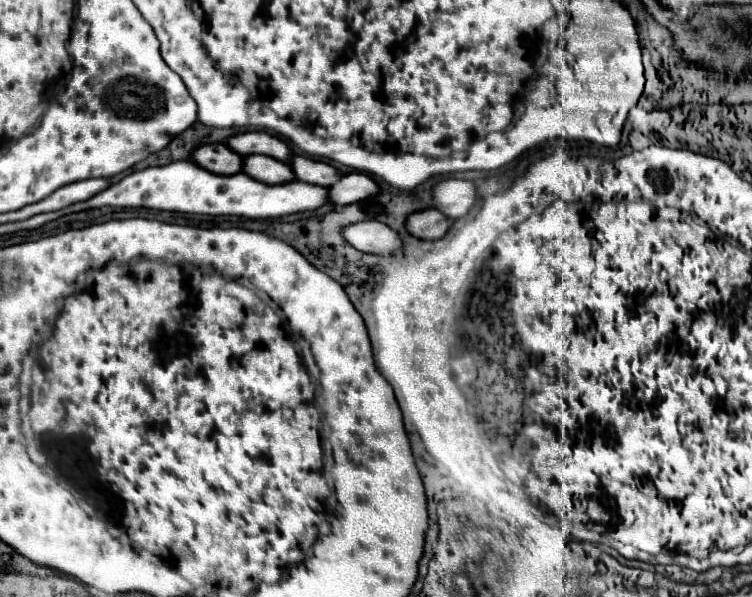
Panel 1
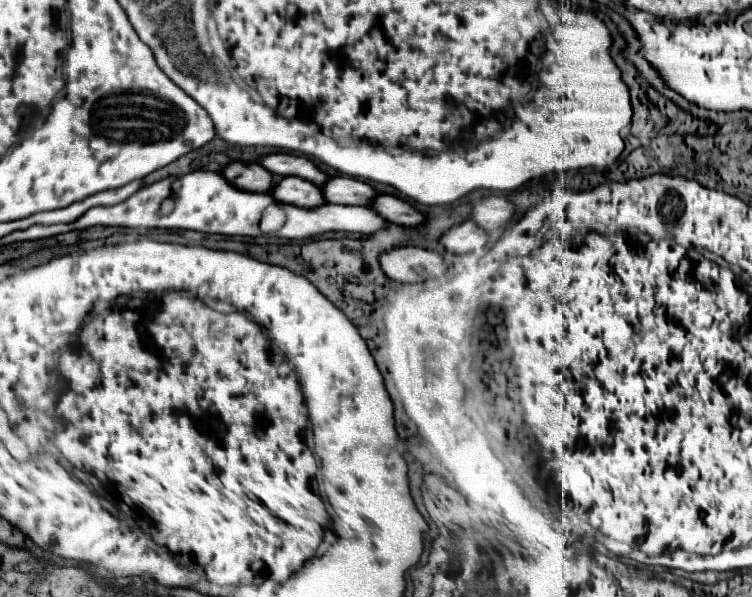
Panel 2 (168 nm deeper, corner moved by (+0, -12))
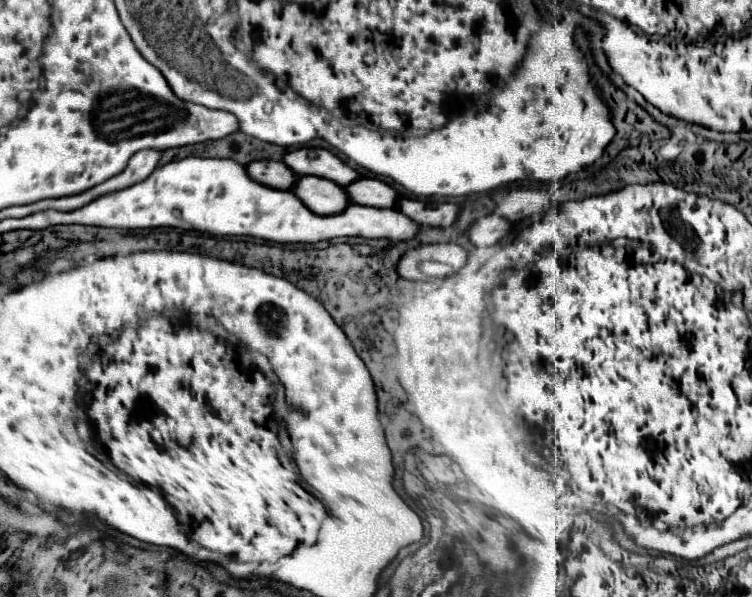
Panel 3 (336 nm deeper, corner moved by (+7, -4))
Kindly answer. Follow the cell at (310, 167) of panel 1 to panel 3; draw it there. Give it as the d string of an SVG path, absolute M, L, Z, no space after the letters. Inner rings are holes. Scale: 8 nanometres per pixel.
M373 177L351 183L347 187L347 193L353 203L379 207L379 209L393 209L399 199L399 193L391 185L387 185L379 179L373 179Z

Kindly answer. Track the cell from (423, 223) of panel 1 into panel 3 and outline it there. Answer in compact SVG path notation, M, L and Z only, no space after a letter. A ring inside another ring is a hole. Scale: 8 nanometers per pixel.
M493 213L471 225L469 239L475 247L491 247L497 245L509 231L511 231L511 223L507 219L501 219L501 215Z

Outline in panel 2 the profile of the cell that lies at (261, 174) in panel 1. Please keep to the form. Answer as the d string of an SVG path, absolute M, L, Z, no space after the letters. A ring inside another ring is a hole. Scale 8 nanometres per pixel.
M282 177L280 181L276 181L276 187L272 187L270 195L280 203L290 203L306 209L326 203L318 185L298 177Z

